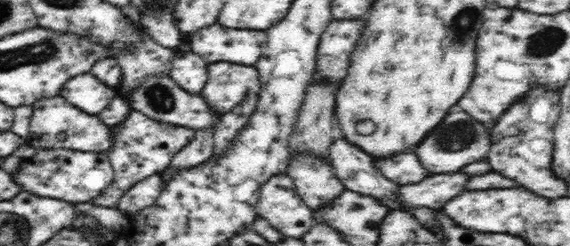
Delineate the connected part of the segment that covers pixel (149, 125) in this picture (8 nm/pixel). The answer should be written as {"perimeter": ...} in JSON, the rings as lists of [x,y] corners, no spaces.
{"perimeter":[[[137,110],[131,111],[127,119],[113,131],[115,131],[115,137],[109,151],[109,159],[114,171],[113,183],[109,185],[109,189],[105,189],[101,195],[90,201],[93,205],[113,207],[113,209],[117,208],[119,199],[125,195],[125,191],[131,189],[137,182],[150,175],[161,174],[168,167],[173,156],[194,138],[196,132],[188,127],[151,119]]]}

